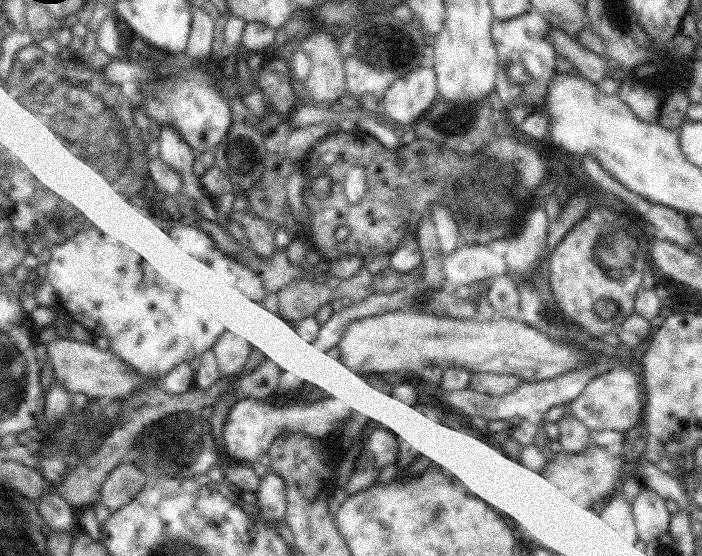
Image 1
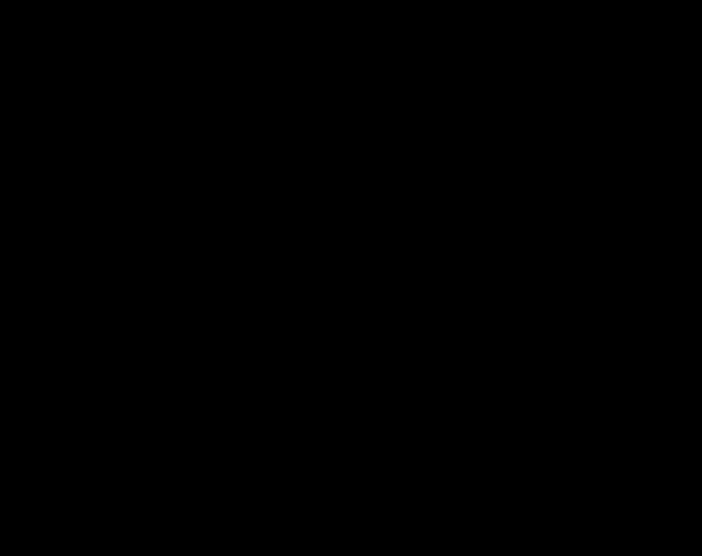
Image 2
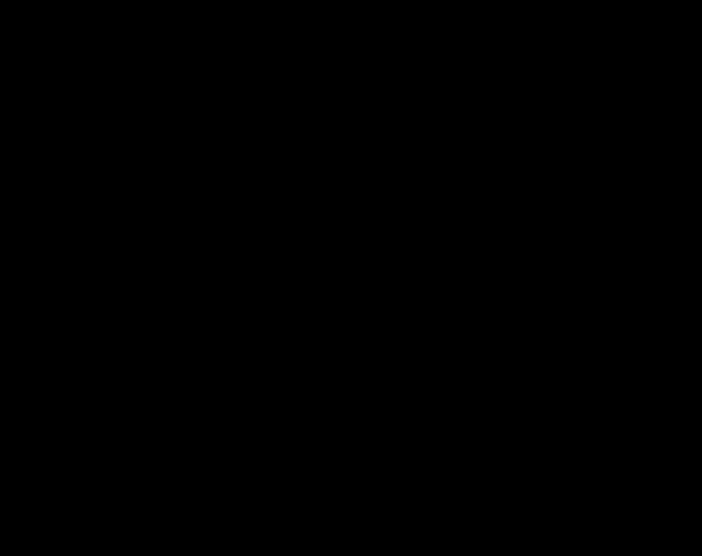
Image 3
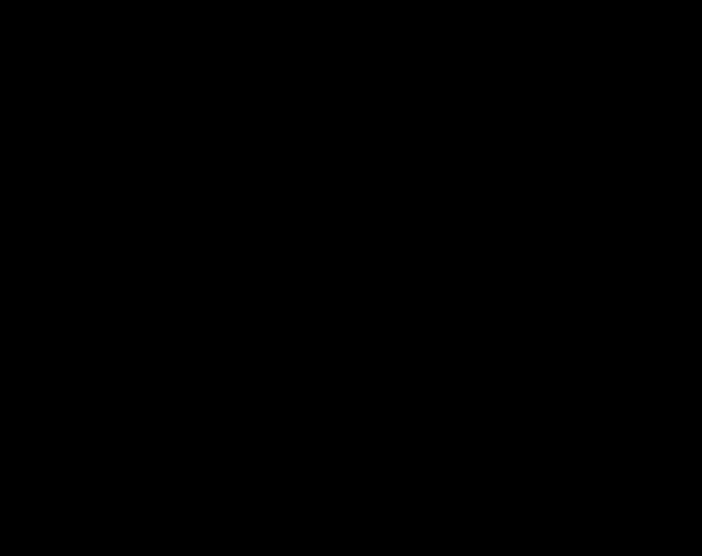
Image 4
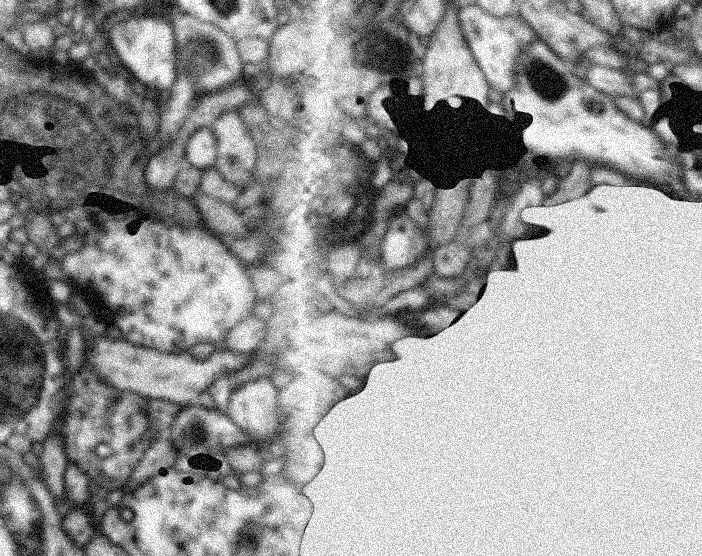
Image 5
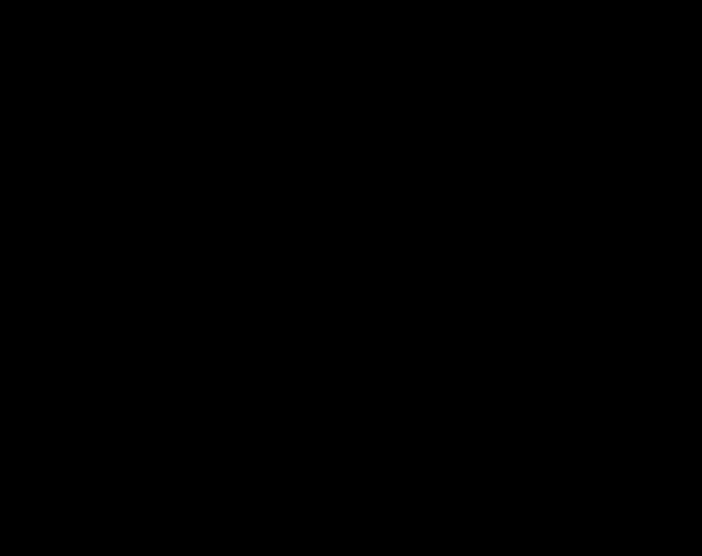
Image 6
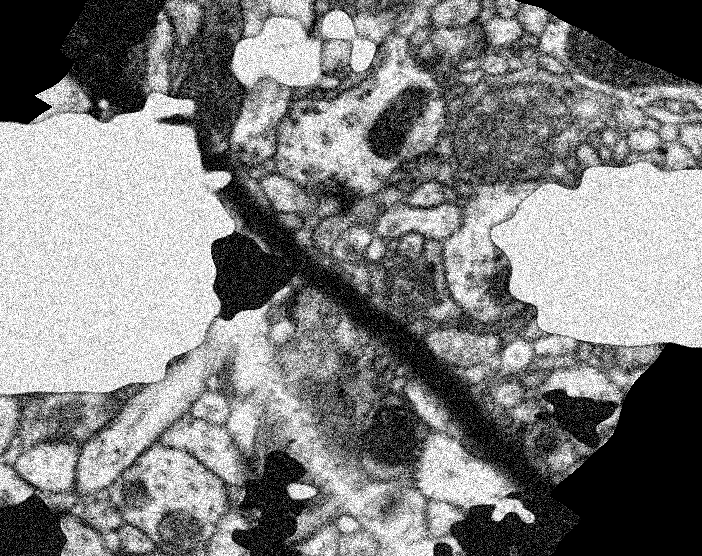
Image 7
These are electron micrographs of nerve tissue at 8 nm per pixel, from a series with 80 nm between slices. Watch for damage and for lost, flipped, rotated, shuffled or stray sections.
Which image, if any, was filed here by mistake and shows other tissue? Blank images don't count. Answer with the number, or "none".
none

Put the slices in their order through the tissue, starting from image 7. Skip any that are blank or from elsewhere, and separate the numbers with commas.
7, 1, 5

